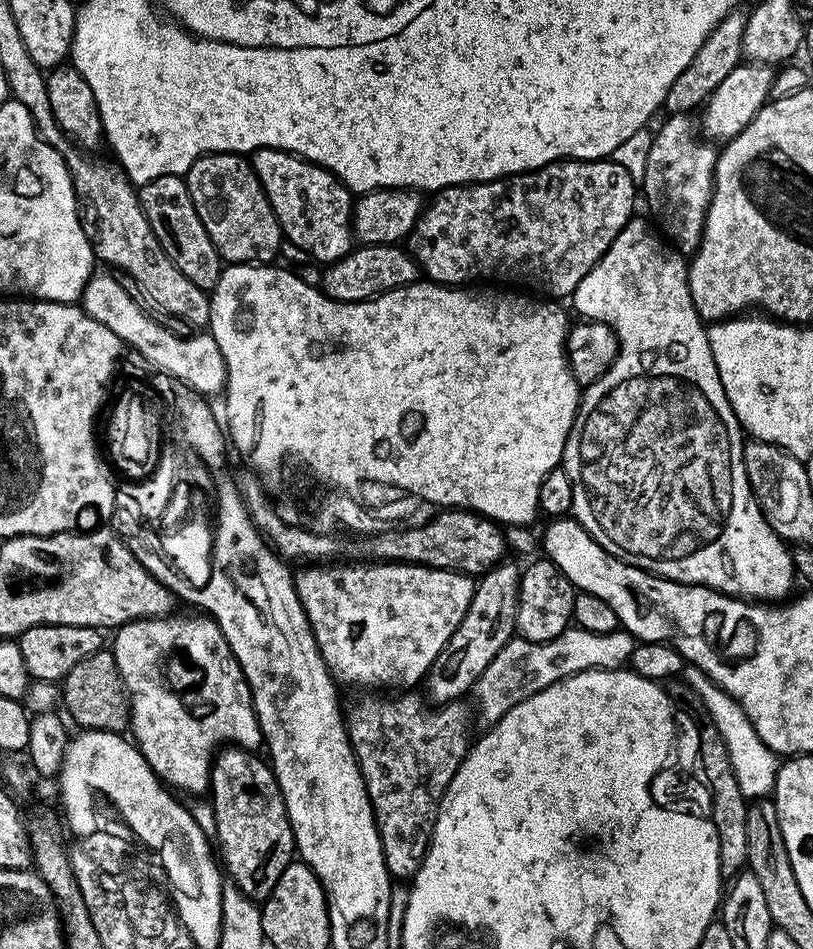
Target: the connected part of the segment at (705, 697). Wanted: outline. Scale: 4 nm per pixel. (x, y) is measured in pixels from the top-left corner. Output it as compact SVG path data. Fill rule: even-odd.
M693 683L692 689L694 694L698 694L698 698L702 698L702 702L706 702L706 710L710 714L714 726L718 726L722 738L726 738L726 750L730 750L730 762L734 766L738 786L742 786L744 799L751 802L771 797L776 787L776 775L781 765L777 753L771 752L766 746L766 742L762 742L762 738L758 738L750 718L746 718L742 706L738 706L738 702L734 702L734 698L730 698L730 694L723 692L717 684L703 683Z

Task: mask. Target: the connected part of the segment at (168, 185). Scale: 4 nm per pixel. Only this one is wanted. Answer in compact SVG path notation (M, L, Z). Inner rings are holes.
M159 176L154 178L154 182L139 185L138 195L142 210L150 222L150 230L158 238L162 250L172 259L174 266L178 266L178 270L186 274L186 278L190 278L194 286L205 290L214 287L222 271L222 261L214 242L210 242L210 234L206 234L206 226L202 226L202 218L198 218L198 210L194 210L187 179L184 176Z

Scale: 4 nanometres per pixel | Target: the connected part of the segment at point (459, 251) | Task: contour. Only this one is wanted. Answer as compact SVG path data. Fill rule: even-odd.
M611 158L603 160L555 160L553 164L547 164L541 168L536 168L533 172L517 172L515 176L505 176L502 180L490 180L479 184L454 184L451 188L441 188L435 193L436 196L431 201L427 201L426 207L421 212L416 229L409 234L406 244L413 256L421 273L424 272L429 281L445 286L464 286L469 282L476 282L481 276L488 280L493 276L496 280L508 284L504 286L516 286L521 284L524 289L532 294L539 294L544 298L560 298L556 296L571 297L575 292L578 282L586 278L588 271L597 264L606 254L606 250L618 238L628 221L633 219L632 207L638 204L638 184L632 180L630 174L622 166L618 165Z

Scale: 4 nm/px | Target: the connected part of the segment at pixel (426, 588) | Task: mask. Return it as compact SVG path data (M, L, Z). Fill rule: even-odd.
M316 562L304 566L301 572L295 573L296 593L302 602L308 621L312 623L312 633L316 645L320 647L322 658L332 672L332 679L344 684L357 684L360 690L372 690L375 684L416 684L425 679L438 654L442 654L442 646L450 642L450 634L458 630L462 618L466 618L466 610L470 610L472 595L476 589L473 577L463 572L452 572L449 568L427 568L424 564L402 564L399 562L364 562L368 564L336 564L337 562Z

